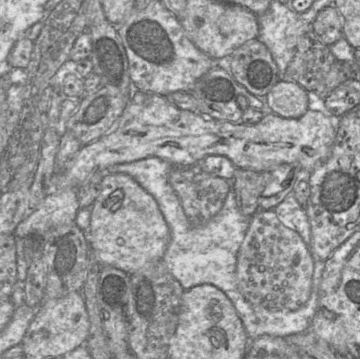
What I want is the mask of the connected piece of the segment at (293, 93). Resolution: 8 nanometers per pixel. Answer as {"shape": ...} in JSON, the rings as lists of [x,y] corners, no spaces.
{"shape":[[[291,79],[279,80],[266,95],[270,112],[283,118],[296,119],[309,109],[312,93],[308,93]]]}

